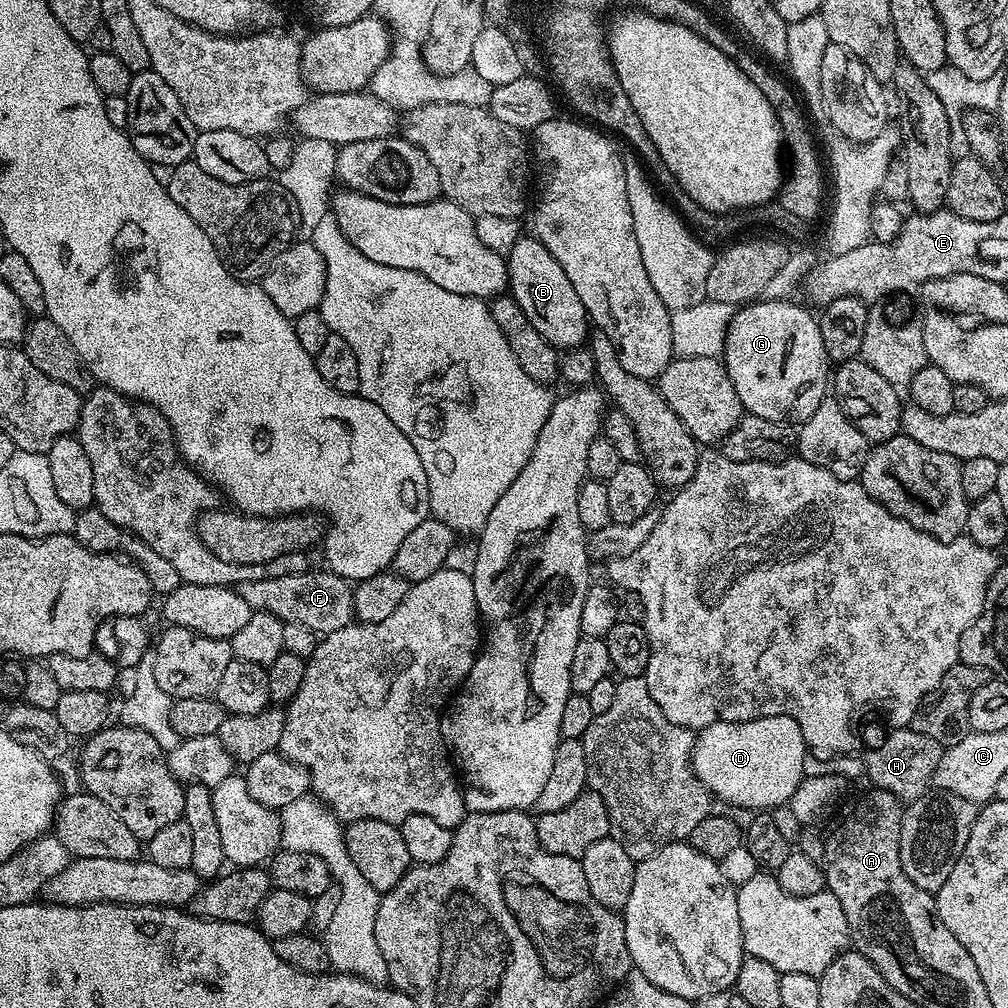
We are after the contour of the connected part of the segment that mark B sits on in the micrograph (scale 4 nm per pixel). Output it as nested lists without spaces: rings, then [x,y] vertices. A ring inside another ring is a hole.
[[[524,234],[507,249],[508,288],[510,295],[522,306],[526,318],[534,325],[534,330],[542,334],[557,350],[581,347],[589,339],[590,321],[588,312],[582,306],[582,298],[570,286],[566,270],[558,266],[558,258],[546,250],[541,240],[535,235]]]

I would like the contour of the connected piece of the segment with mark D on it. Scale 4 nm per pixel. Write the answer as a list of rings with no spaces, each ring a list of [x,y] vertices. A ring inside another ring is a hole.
[[[763,716],[746,722],[714,722],[695,733],[690,759],[692,772],[709,793],[719,803],[721,800],[736,808],[771,810],[787,805],[806,775],[802,726],[789,716]]]

